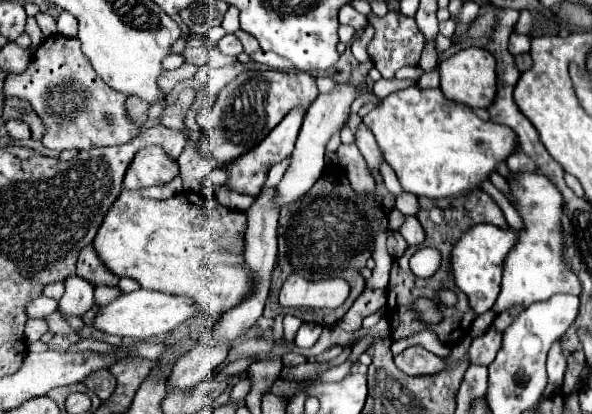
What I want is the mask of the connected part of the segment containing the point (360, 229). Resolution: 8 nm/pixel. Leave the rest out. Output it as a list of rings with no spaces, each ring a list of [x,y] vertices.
[[[330,165],[324,175],[314,183],[314,187],[290,203],[282,207],[278,221],[278,267],[272,273],[270,297],[280,293],[282,283],[290,273],[300,273],[306,279],[328,279],[328,277],[344,277],[350,283],[350,297],[346,303],[334,311],[302,311],[304,321],[314,321],[318,325],[336,325],[344,313],[352,307],[356,297],[364,291],[360,267],[366,267],[366,261],[374,251],[374,233],[370,221],[366,217],[366,207],[362,205],[362,197],[350,187],[342,167]]]

